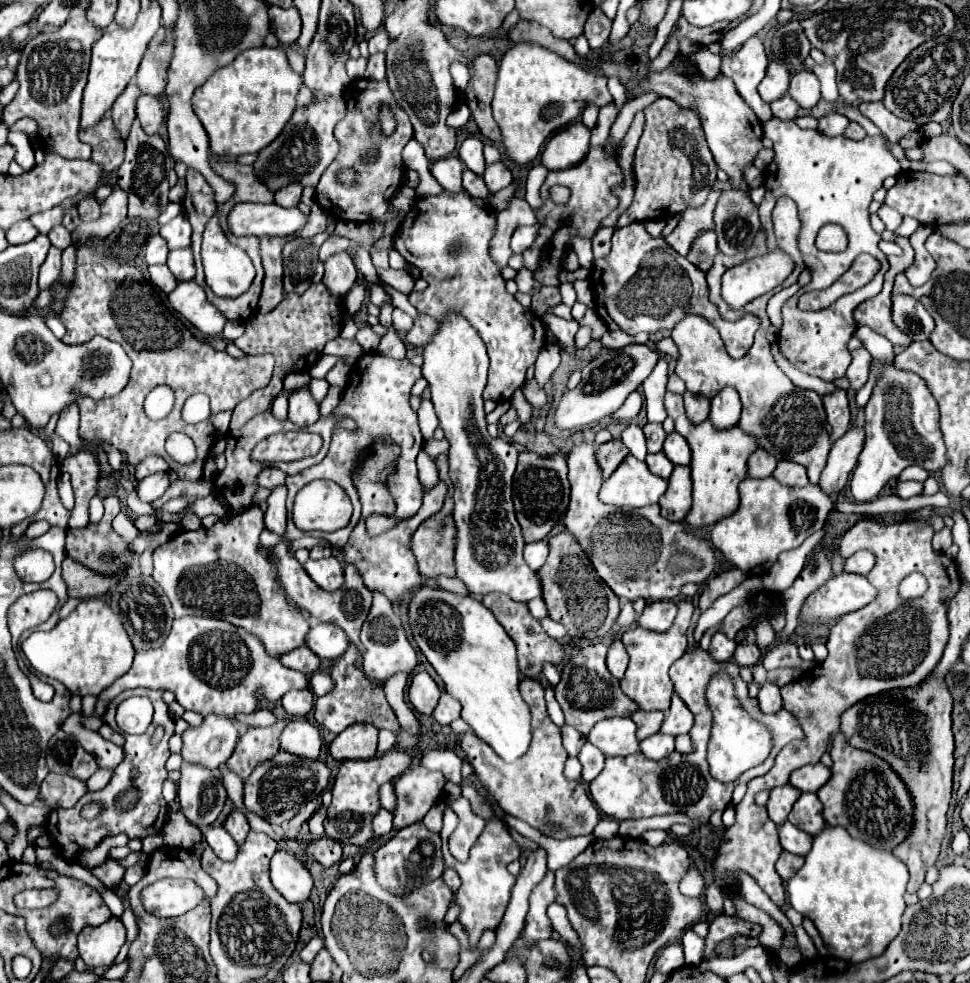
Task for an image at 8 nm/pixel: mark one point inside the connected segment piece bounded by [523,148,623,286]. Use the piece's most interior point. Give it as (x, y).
(590, 181)

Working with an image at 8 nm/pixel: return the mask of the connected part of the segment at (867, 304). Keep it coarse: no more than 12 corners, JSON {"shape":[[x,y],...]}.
{"shape":[[887,272],[883,290],[855,310],[855,322],[869,326],[905,348],[911,338],[891,322],[891,288]]}

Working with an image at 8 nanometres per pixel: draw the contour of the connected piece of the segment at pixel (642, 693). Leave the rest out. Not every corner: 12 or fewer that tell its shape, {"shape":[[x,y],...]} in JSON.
{"shape":[[681,600],[669,632],[637,626],[621,642],[621,688],[643,710],[669,710],[669,668],[688,648],[695,606]]}

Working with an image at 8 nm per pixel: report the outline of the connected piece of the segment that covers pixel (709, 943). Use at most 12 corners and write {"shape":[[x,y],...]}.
{"shape":[[717,916],[705,938],[705,956],[735,934],[749,934],[751,924]]}

